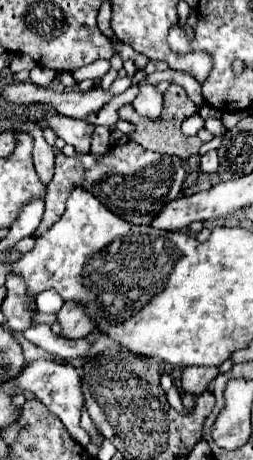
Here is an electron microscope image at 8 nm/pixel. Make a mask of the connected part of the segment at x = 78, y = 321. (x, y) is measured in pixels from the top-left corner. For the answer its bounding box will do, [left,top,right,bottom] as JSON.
[58,302,96,338]

